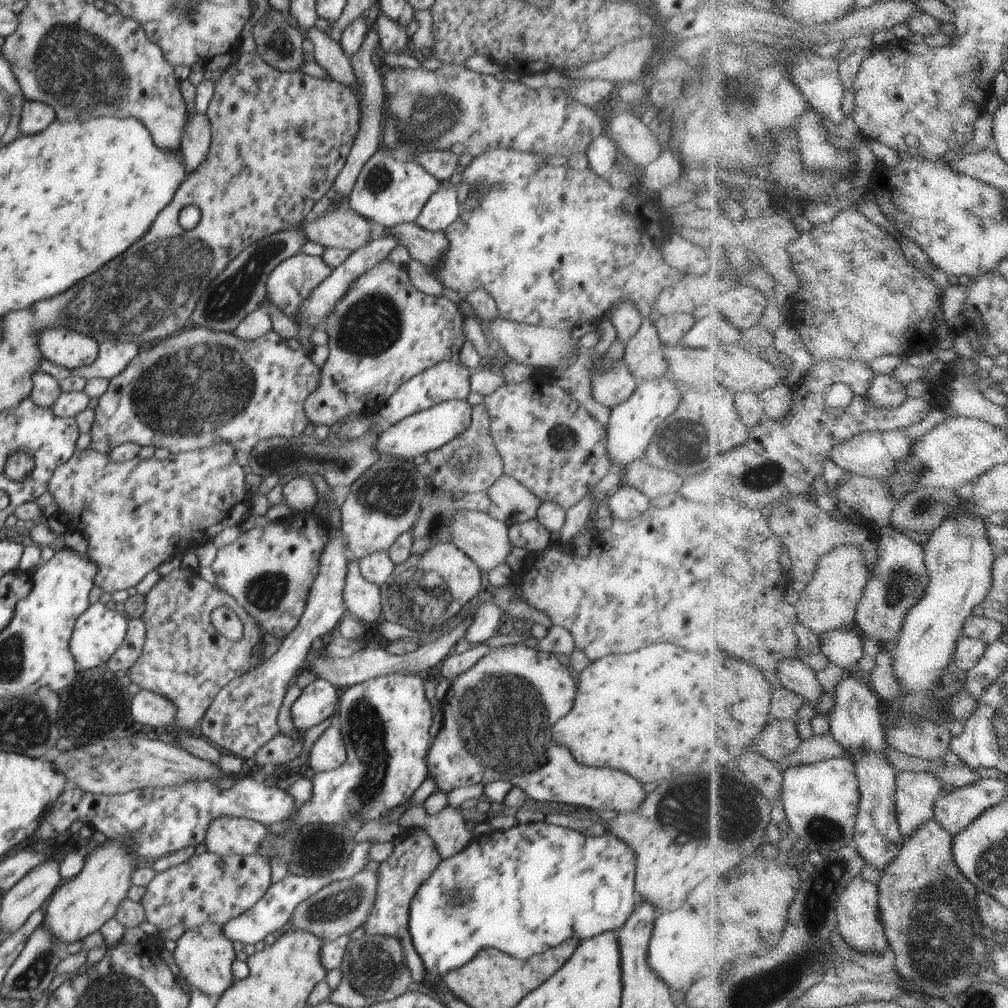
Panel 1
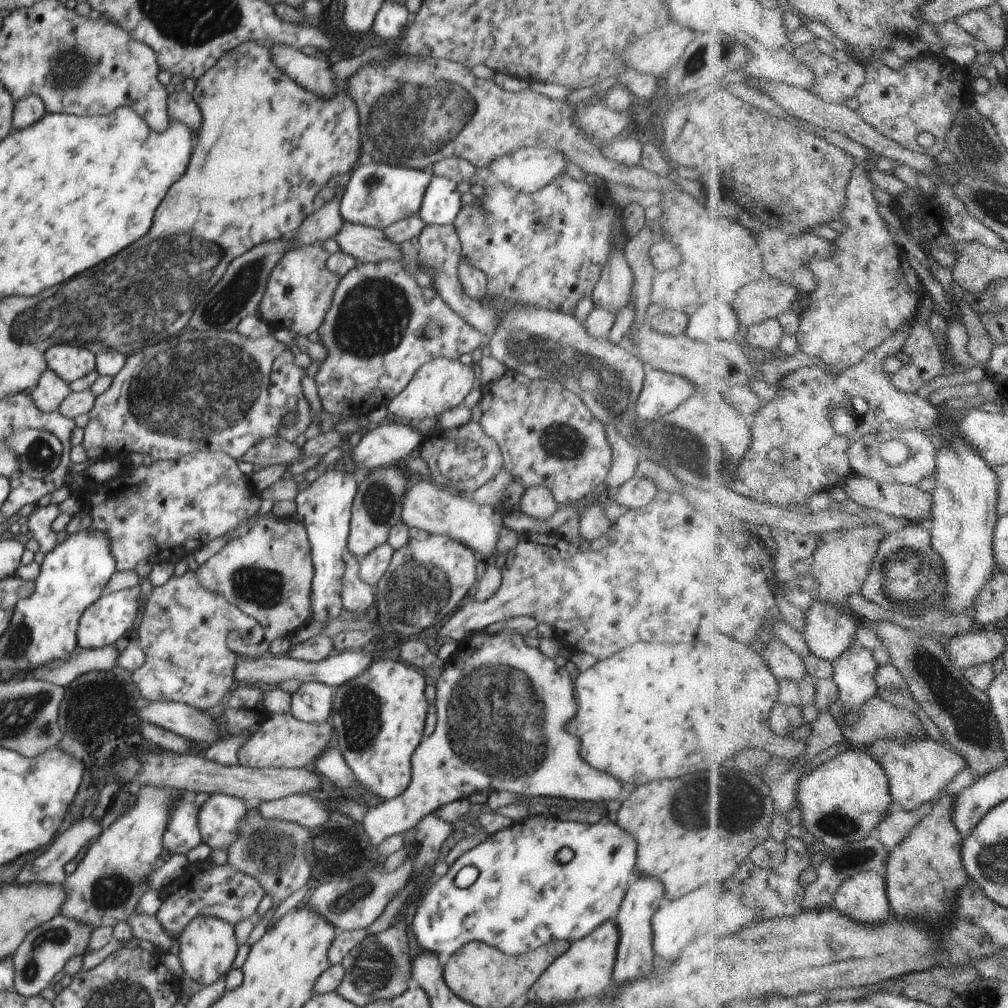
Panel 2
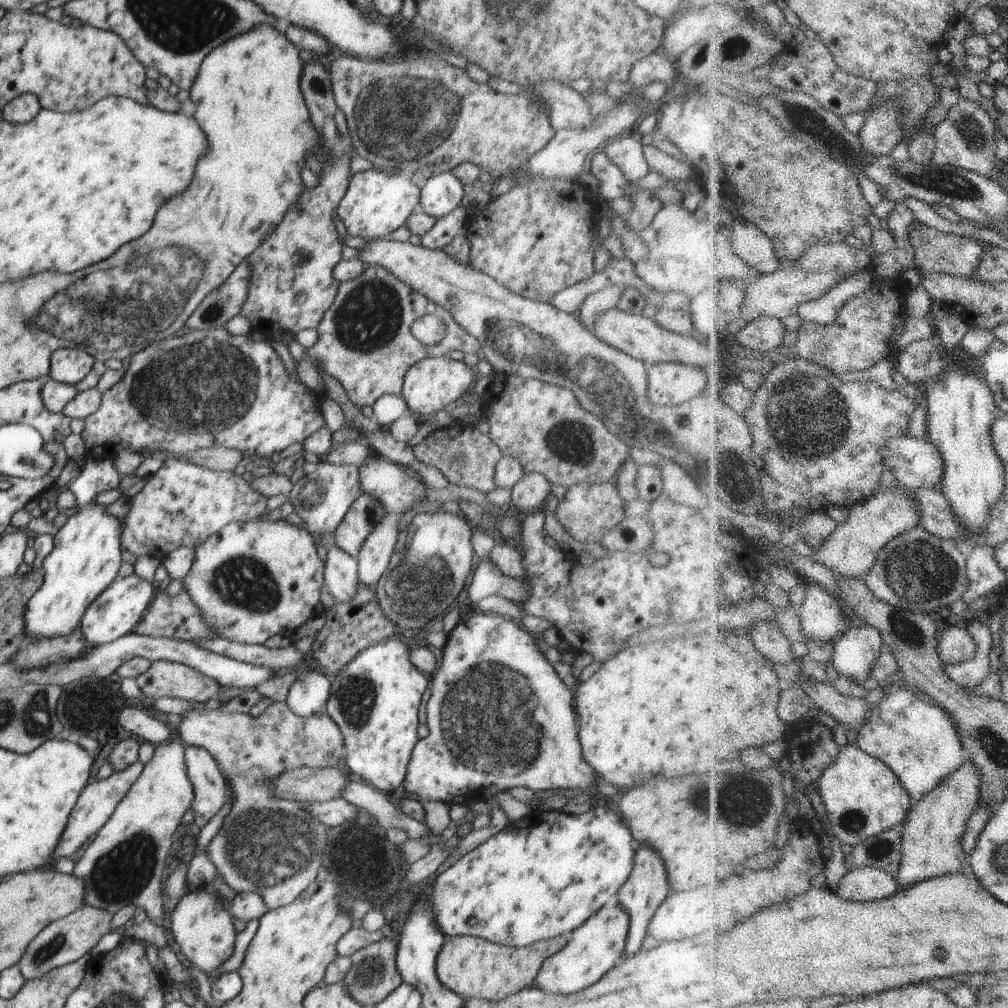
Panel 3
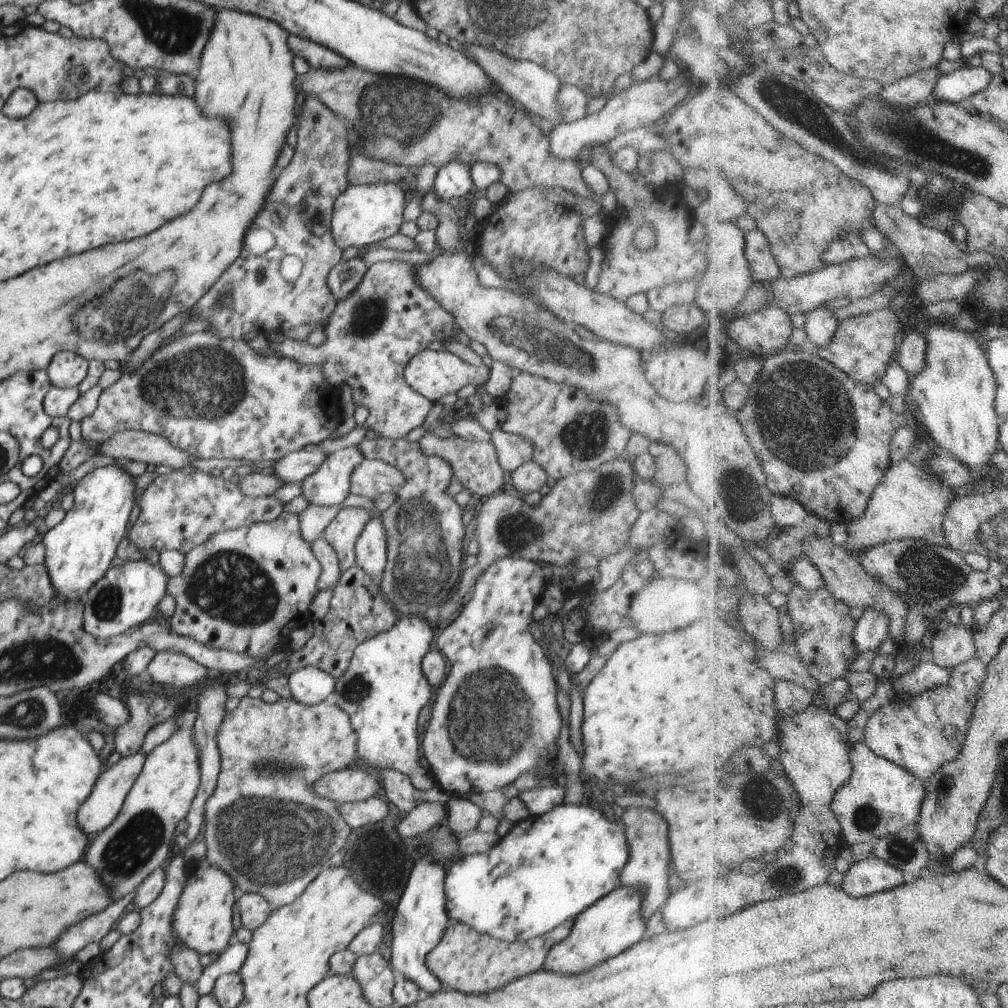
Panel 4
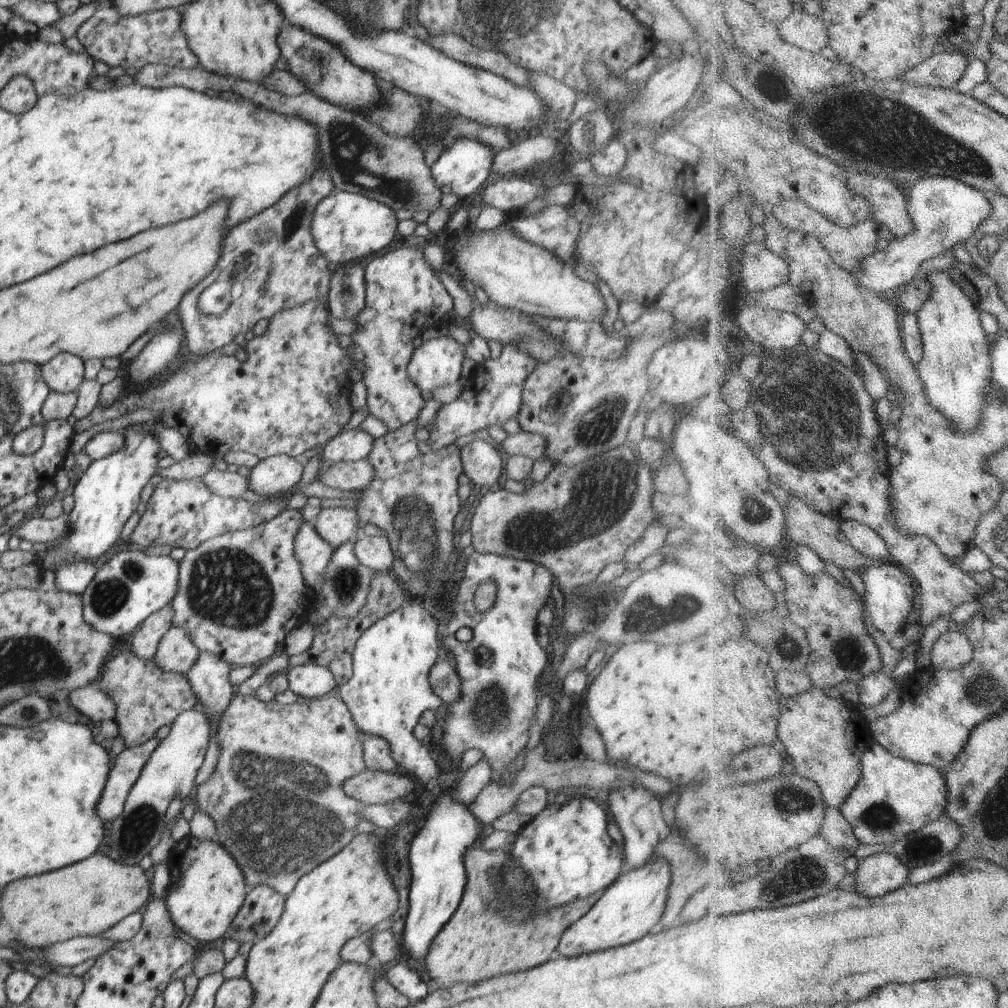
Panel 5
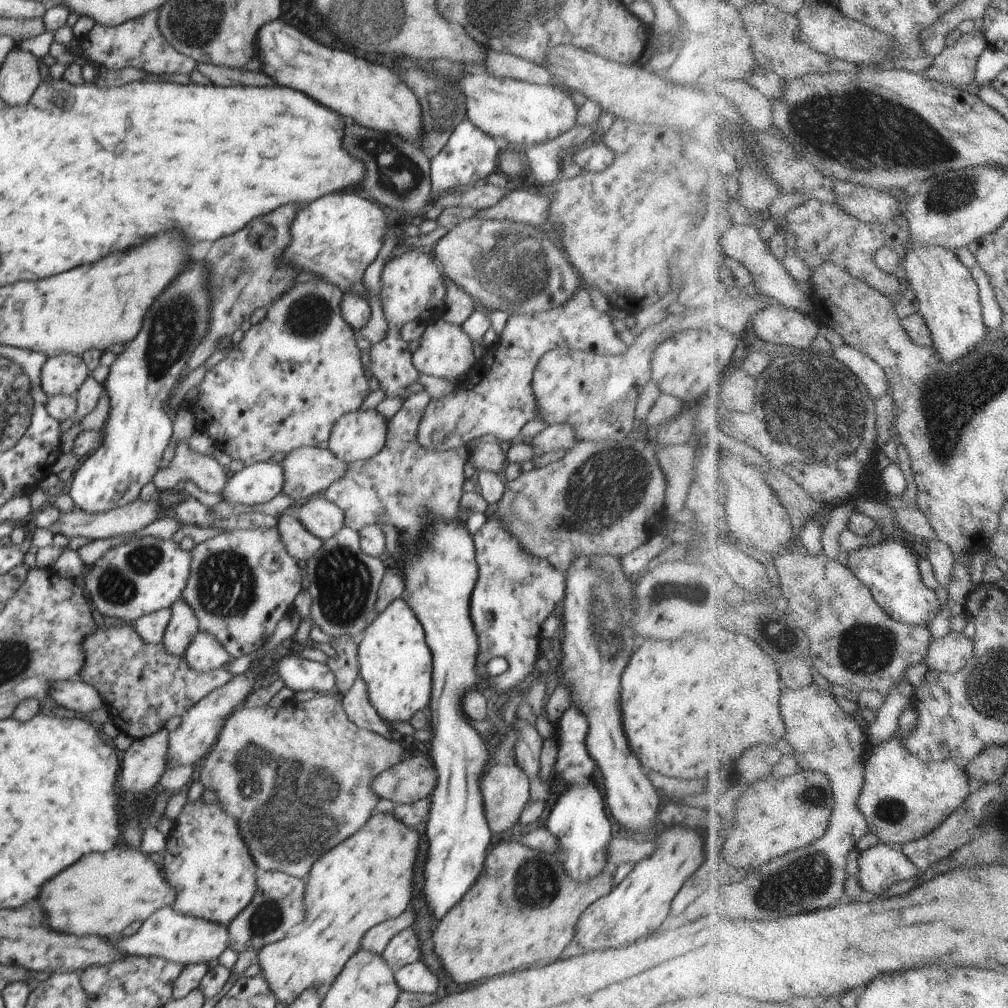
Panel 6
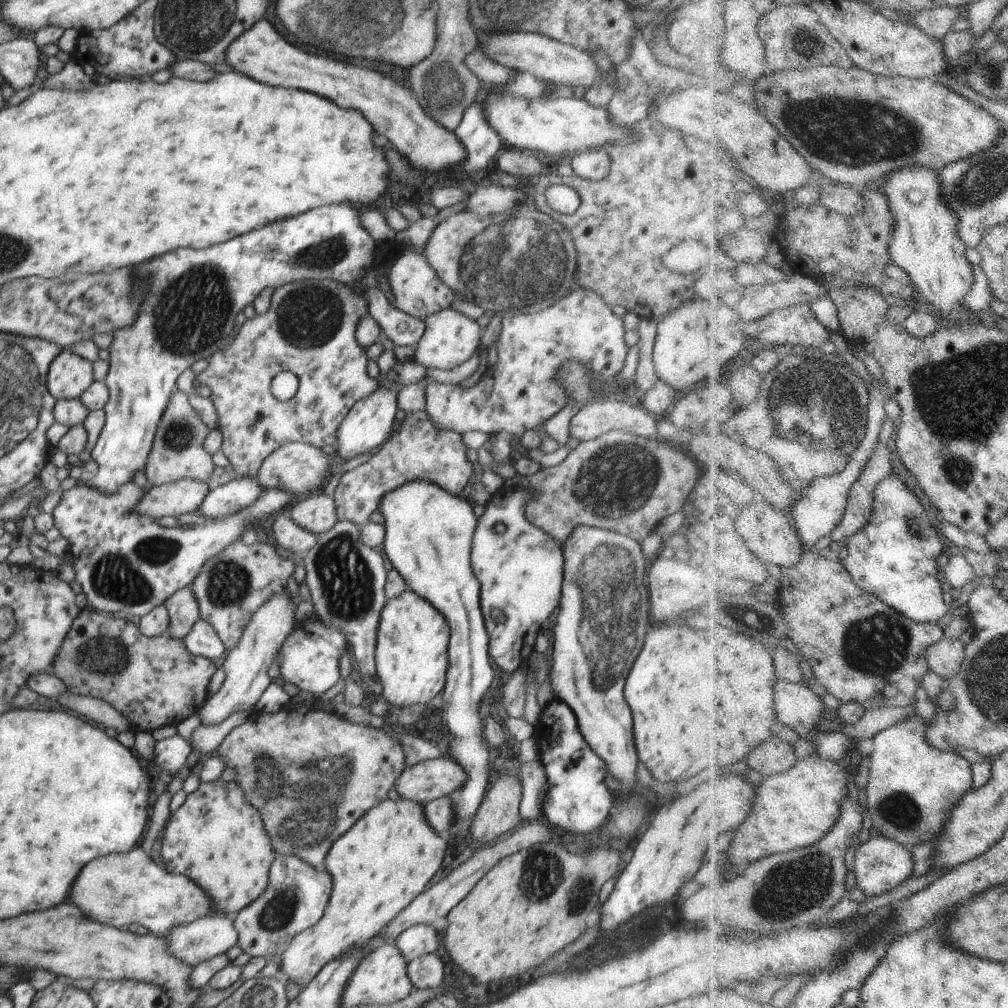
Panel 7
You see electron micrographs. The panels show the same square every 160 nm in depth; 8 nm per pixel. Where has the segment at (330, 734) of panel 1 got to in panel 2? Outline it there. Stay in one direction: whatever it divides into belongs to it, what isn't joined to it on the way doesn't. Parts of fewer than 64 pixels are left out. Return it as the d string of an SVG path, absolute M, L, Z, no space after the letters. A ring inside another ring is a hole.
M335 744L322 752L311 767L322 774L324 778L332 780L338 788L339 793L344 793L347 798L356 798L362 791L357 778L354 776L352 769L348 766L342 753L336 748Z

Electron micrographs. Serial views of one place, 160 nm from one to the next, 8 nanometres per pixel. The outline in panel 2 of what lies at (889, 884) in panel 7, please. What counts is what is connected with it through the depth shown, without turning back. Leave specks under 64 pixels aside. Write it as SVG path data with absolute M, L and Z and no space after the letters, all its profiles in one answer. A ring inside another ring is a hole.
M863 872L840 887L836 908L862 922L886 922L892 914L888 889L882 873Z

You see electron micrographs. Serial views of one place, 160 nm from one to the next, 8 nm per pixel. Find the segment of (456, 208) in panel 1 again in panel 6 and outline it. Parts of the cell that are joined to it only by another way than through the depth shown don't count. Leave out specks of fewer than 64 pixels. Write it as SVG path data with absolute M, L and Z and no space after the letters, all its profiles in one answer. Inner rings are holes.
M466 118L458 124L442 151L431 160L432 194L434 197L450 192L450 189L478 184L496 170L500 151L493 137L481 132Z

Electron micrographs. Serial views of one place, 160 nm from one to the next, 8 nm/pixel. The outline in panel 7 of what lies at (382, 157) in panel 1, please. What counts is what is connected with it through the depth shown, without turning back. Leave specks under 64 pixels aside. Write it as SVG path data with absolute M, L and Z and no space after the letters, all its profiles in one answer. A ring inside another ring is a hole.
M342 202L268 224L264 228L252 230L250 234L238 236L230 242L216 244L206 250L180 248L134 270L136 278L150 280L150 288L140 304L140 312L134 324L130 324L128 328L118 328L114 332L114 340L109 347L108 375L104 381L109 391L109 400L103 409L106 412L105 424L91 451L98 470L94 475L75 473L75 486L96 488L96 492L102 492L102 496L112 496L118 488L132 482L137 472L148 468L148 454L152 452L152 444L164 410L177 388L178 377L195 362L210 359L214 353L232 342L230 334L234 330L237 315L245 310L246 305L252 305L264 288L278 289L284 284L304 280L334 280L350 288L360 288L368 302L369 314L394 345L414 346L418 343L424 335L424 320L395 308L378 286L370 288L360 284L368 268L372 268L376 245L374 238L360 224L360 208L350 208L347 203Z

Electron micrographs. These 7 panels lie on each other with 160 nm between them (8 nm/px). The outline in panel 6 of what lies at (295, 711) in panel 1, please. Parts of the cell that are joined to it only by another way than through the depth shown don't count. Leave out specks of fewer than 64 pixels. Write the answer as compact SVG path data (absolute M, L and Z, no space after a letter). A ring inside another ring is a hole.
M291 653L288 656L284 656L277 664L276 671L278 672L279 678L284 681L285 687L294 691L294 693L308 690L312 690L317 694L332 693L335 691L335 677L327 664L306 660L306 658L298 656L298 654Z

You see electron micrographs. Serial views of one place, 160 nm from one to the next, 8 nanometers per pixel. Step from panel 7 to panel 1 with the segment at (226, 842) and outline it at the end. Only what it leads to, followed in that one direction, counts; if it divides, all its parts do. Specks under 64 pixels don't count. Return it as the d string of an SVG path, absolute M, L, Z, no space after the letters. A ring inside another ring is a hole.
M202 924L202 926L184 931L184 934L176 941L173 956L187 984L198 988L205 995L222 996L234 981L231 966L235 961L236 952L232 943L223 933L221 924Z

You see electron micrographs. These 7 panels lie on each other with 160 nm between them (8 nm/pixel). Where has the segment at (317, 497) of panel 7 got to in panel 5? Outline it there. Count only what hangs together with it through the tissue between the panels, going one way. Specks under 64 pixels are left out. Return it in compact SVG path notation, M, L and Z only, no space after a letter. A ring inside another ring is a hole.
M329 507L320 511L314 518L316 532L335 549L350 539L357 540L362 534L360 518L354 509Z

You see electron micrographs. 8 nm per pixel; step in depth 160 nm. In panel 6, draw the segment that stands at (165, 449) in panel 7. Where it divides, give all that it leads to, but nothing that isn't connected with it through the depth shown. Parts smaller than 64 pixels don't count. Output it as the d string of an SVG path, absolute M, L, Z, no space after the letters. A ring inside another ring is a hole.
M180 440L174 458L156 472L153 484L159 491L166 491L181 487L184 482L194 482L206 493L222 494L228 476L212 455L192 452L188 441Z

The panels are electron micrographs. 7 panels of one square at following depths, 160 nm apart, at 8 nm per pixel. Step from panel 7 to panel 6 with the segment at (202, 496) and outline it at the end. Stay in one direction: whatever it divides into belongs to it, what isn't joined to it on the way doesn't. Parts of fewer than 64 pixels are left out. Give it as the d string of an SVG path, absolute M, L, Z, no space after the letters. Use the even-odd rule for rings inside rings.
M179 487L176 494L159 491L149 502L144 502L144 500L138 498L138 500L134 500L132 504L126 504L126 506L122 508L116 508L102 514L88 514L75 508L74 511L68 514L61 514L60 518L58 518L58 522L52 526L51 531L52 534L61 534L70 540L75 537L82 537L87 538L89 541L107 539L118 535L122 536L122 534L134 534L156 521L158 519L158 514L160 514L162 510L168 510L170 506L180 504L180 500L182 500L180 491L184 490Z

